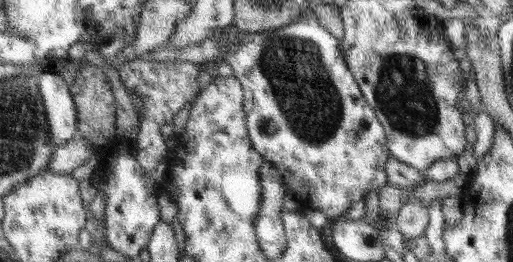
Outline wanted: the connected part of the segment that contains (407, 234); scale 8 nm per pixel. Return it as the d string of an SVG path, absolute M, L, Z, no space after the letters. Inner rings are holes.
M411 199L400 208L395 222L401 235L409 240L424 235L429 220L427 205L421 199Z

